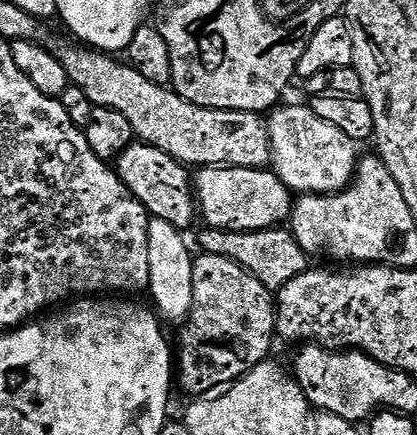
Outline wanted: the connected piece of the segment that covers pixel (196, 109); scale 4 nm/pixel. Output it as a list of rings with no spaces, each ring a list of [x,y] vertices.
[[[59,42],[53,46],[55,58],[61,60],[65,68],[68,83],[83,89],[94,107],[104,106],[121,112],[121,116],[133,124],[138,141],[161,148],[161,152],[173,156],[188,168],[240,166],[258,170],[271,162],[267,122],[259,119],[262,117],[258,113],[194,106],[174,89],[149,84],[149,80],[145,80],[145,76],[141,76],[141,72],[134,70],[130,64],[119,63],[115,59],[118,57],[71,42]]]

